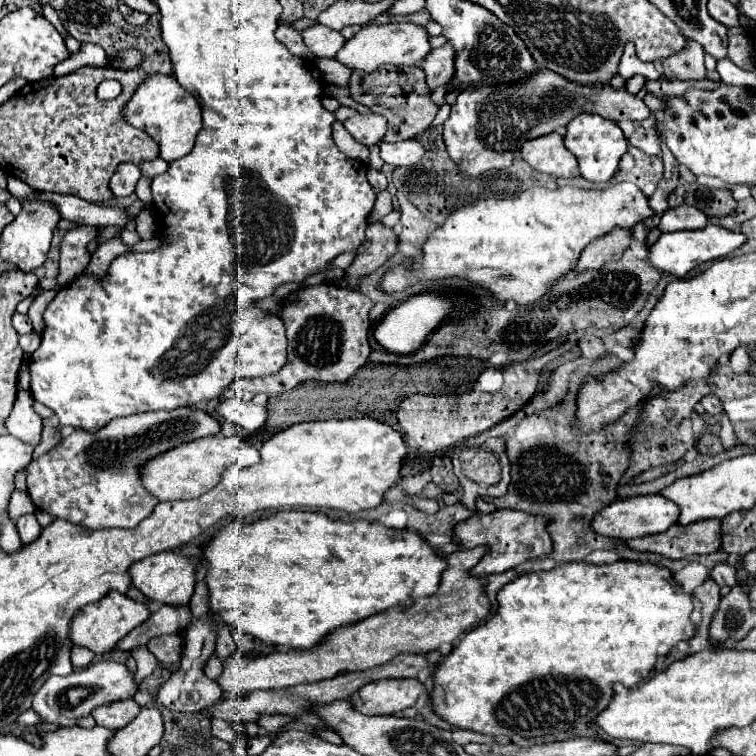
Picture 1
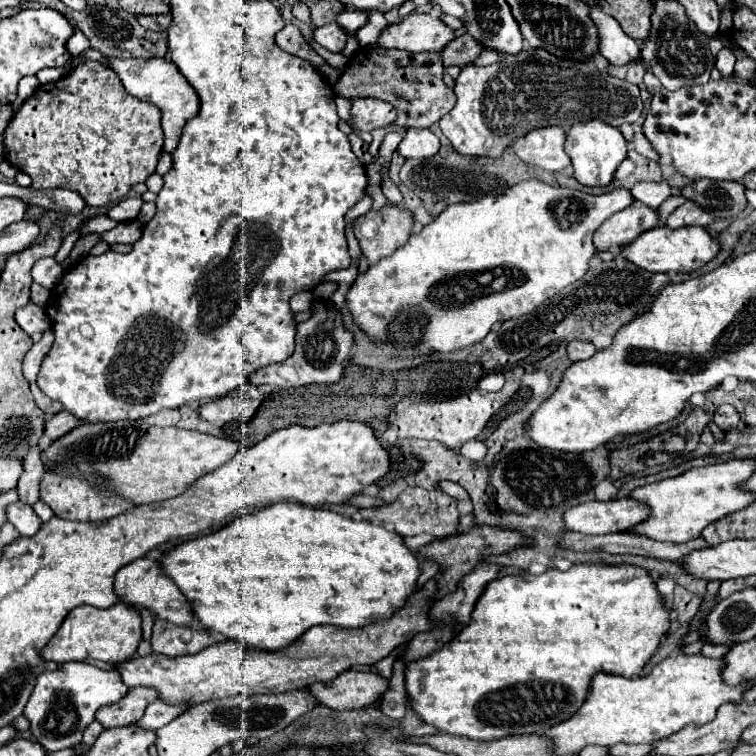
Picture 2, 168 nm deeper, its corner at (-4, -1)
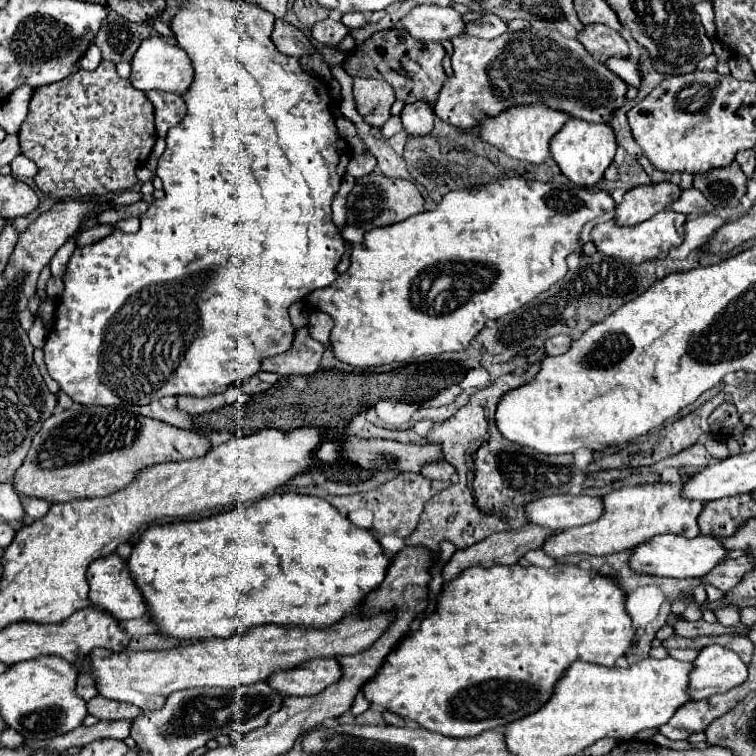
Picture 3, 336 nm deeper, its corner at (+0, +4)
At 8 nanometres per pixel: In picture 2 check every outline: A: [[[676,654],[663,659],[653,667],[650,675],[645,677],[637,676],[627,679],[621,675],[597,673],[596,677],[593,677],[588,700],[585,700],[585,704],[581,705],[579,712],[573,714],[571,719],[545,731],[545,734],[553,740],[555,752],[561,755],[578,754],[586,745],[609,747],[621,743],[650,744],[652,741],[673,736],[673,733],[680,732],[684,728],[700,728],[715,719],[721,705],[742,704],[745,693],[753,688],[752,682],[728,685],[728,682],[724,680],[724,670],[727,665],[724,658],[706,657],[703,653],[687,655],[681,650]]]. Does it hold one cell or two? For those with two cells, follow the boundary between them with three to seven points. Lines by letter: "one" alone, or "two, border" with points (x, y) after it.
A: one

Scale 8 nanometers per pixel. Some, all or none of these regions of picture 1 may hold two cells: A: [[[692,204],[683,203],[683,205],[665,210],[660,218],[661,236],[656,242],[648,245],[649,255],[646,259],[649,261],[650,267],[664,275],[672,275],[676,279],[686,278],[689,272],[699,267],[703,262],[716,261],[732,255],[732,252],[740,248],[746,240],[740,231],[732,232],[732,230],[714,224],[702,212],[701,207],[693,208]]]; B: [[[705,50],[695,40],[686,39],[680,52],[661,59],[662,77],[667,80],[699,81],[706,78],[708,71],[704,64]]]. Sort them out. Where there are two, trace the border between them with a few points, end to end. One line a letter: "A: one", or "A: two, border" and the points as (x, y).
A: two, border (710, 222), (698, 229), (666, 231), (662, 233)
B: one

